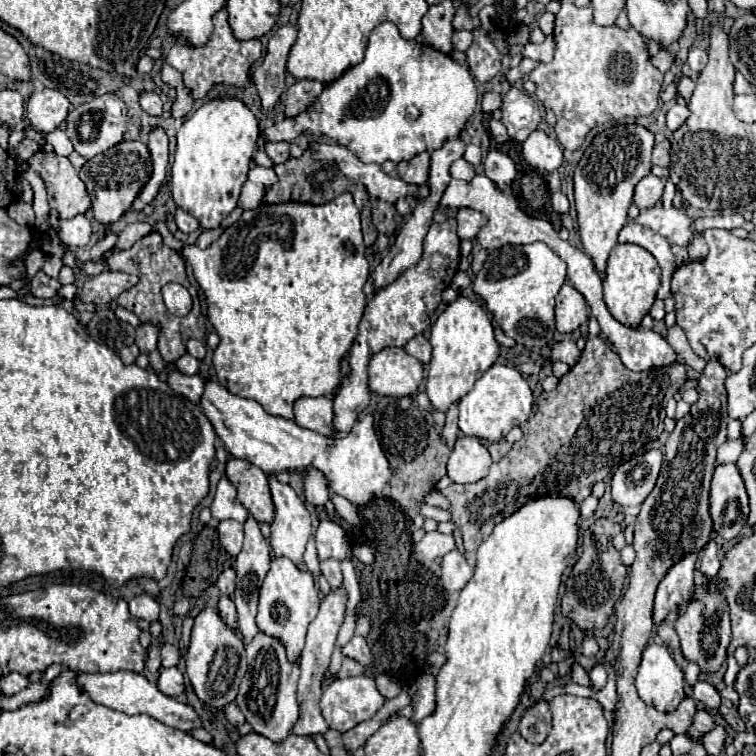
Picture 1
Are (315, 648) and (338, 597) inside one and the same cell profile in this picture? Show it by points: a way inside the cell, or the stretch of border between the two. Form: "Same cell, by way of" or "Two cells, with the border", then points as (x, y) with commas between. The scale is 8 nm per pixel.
Same cell, by way of (318, 627)

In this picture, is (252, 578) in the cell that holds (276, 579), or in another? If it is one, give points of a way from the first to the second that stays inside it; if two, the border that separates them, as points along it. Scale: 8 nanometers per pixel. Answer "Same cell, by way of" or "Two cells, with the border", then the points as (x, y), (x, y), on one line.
Two cells, with the border (260, 631), (255, 620), (258, 610), (258, 599), (261, 586), (269, 573), (272, 560)

